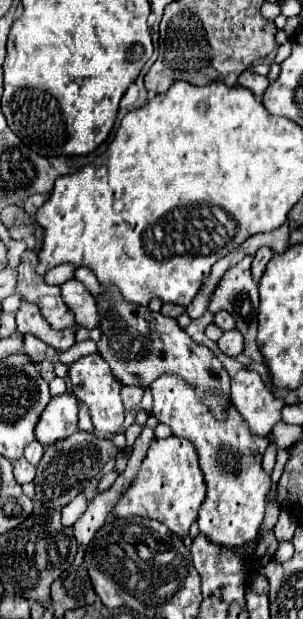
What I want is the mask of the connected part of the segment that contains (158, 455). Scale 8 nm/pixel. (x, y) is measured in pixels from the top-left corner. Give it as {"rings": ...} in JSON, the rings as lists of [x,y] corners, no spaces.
{"rings":[[[171,435],[167,439],[151,441],[137,477],[131,481],[129,489],[121,495],[121,499],[113,507],[111,519],[129,515],[157,519],[183,539],[189,533],[191,523],[197,519],[197,511],[203,499],[205,499],[205,479],[199,469],[197,451],[191,441]]]}

